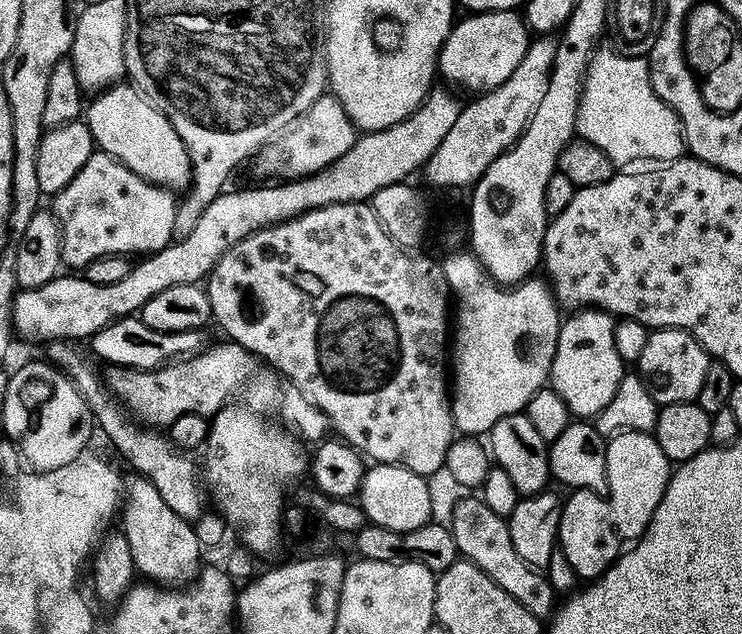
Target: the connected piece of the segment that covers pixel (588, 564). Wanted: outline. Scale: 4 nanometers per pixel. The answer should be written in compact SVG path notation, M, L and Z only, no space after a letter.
M617 432L607 441L605 450L609 493L599 496L588 489L577 488L560 509L558 548L564 560L581 581L591 582L618 559L648 529L658 502L668 485L670 461L662 454L652 432Z

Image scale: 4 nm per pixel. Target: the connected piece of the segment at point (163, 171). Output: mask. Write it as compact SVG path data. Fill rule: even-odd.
M120 82L103 89L97 96L100 97L92 105L87 105L86 123L99 151L121 160L127 168L134 170L134 174L162 188L187 189L193 183L192 163L182 138L178 138L171 122L143 92Z

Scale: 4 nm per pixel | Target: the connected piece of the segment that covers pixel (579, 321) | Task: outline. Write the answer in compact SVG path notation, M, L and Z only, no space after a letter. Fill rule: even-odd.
M581 308L563 317L554 350L550 387L565 404L603 406L614 398L618 382L626 375L626 365L618 350L614 350L615 325L612 313L600 308Z

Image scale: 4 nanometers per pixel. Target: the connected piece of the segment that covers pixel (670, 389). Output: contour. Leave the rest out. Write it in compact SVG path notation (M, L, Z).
M658 328L648 333L642 358L638 362L638 374L658 406L695 401L702 390L709 361L704 347L689 332L683 332L681 328Z

